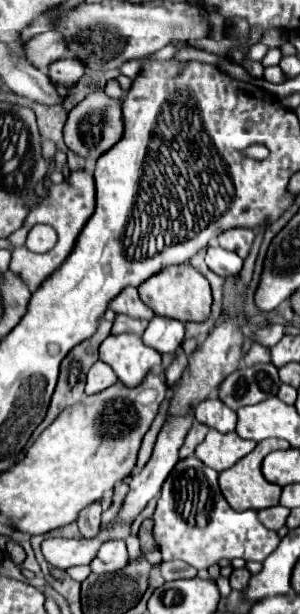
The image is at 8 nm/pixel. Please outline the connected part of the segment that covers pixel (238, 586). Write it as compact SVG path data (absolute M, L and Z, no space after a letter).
M240 568L240 570L232 570L232 576L230 576L230 586L238 592L242 592L246 586L248 586L248 580L250 580L250 572L246 568Z

